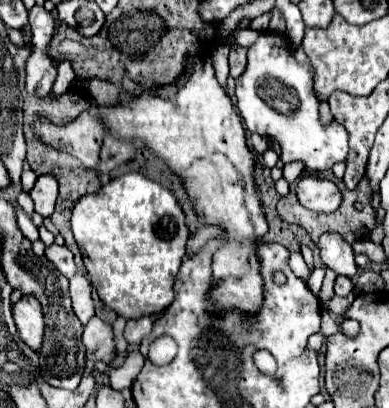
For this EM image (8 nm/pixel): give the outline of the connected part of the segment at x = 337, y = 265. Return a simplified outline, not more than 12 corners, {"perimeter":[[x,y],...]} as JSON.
{"perimeter":[[338,234],[320,238],[322,262],[356,276],[352,246]]}

